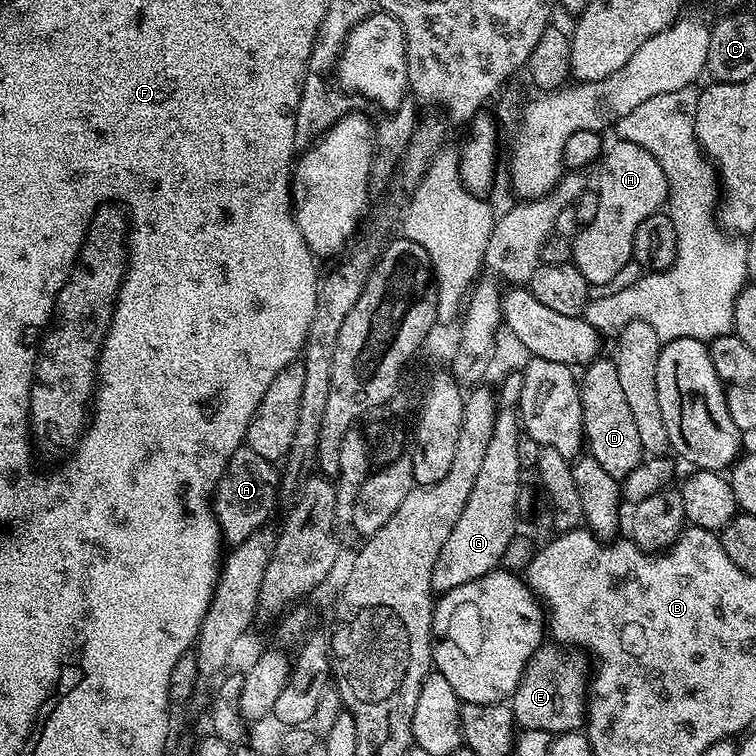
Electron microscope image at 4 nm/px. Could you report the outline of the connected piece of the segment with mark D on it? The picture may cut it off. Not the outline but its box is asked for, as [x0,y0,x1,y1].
[578,359,646,482]

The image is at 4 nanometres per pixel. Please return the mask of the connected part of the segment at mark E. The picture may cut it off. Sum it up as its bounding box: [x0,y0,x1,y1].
[510,646,590,734]

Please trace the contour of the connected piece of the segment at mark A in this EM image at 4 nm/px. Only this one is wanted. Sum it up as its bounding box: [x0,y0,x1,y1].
[213,446,280,546]

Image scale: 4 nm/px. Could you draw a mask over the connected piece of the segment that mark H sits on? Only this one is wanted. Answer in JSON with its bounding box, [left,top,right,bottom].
[571,139,668,286]

